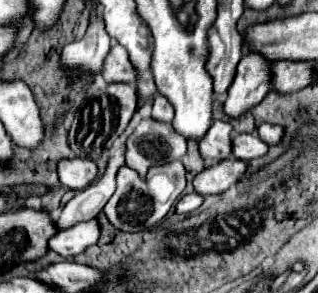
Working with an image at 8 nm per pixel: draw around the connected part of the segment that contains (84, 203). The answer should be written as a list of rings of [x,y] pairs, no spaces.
[[[118,141],[114,147],[114,153],[108,159],[104,175],[98,177],[94,183],[90,183],[80,193],[76,193],[66,203],[60,219],[56,221],[58,229],[68,229],[80,221],[88,221],[90,217],[94,219],[102,211],[110,195],[116,191],[116,173],[124,165],[124,153],[126,153],[126,143]]]

